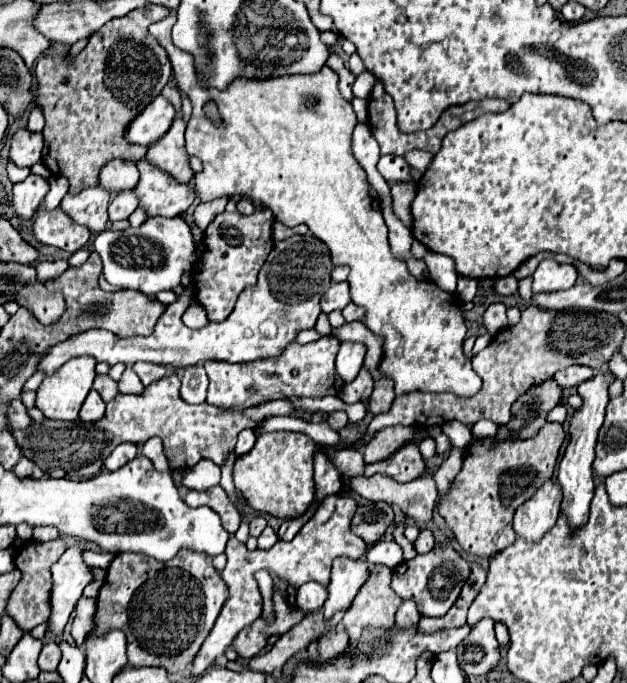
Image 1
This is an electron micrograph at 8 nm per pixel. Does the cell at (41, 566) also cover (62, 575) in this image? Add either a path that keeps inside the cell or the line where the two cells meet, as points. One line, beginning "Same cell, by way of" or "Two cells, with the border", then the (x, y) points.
Two cells, with the border (47, 624), (49, 617), (52, 616), (50, 598), (53, 578), (51, 567), (68, 548)

